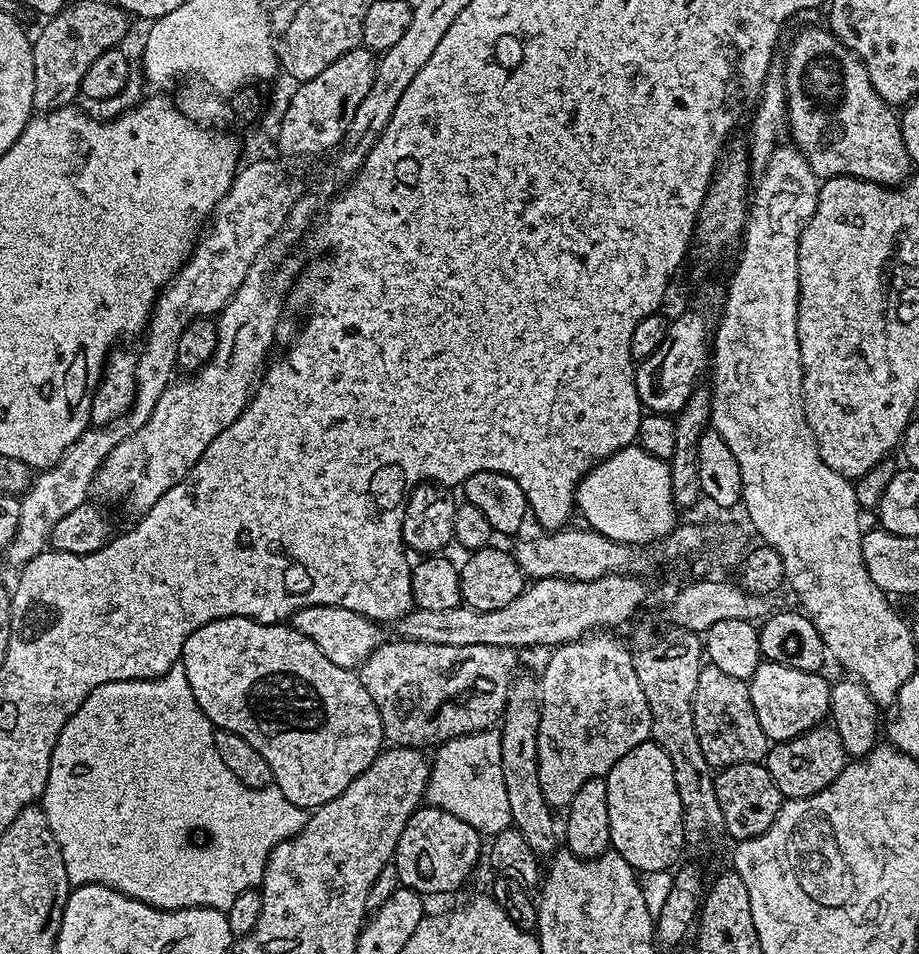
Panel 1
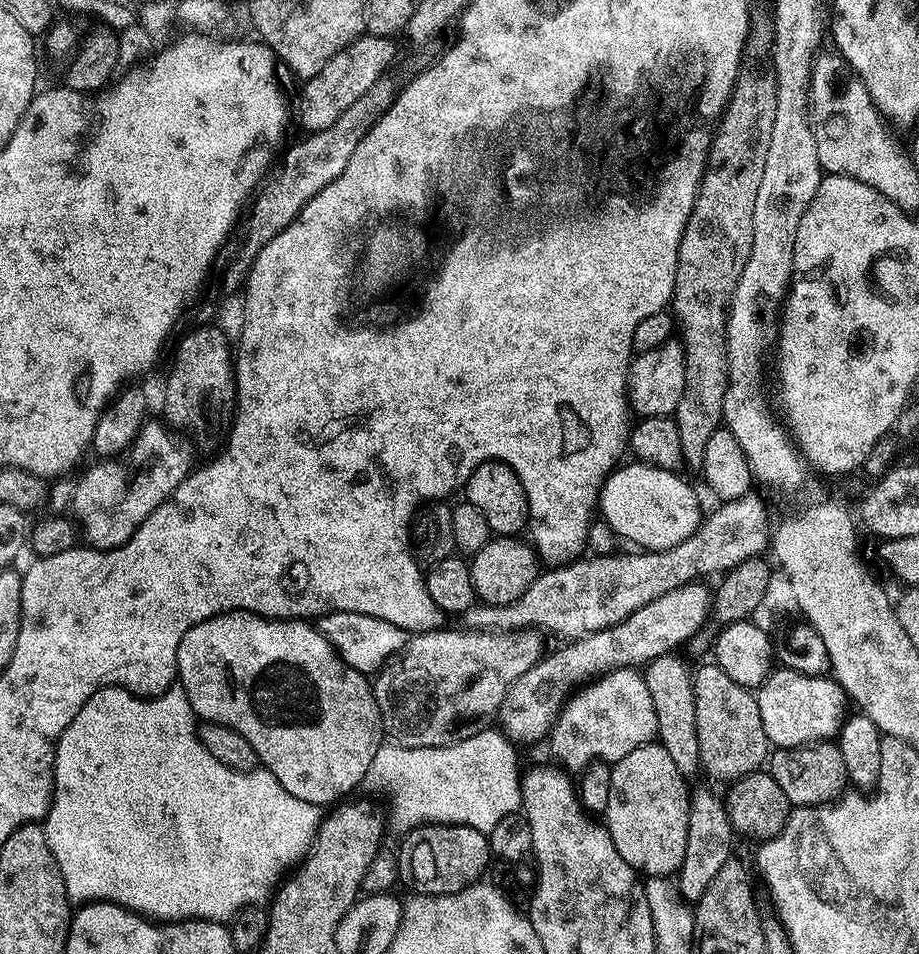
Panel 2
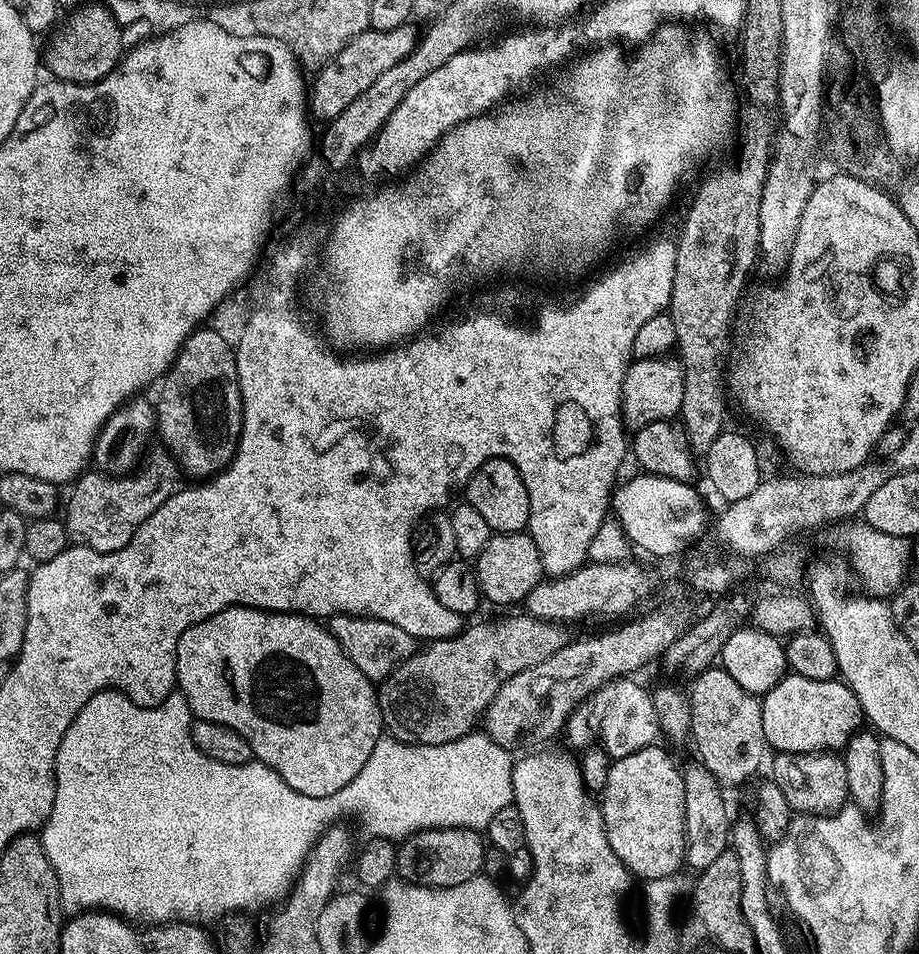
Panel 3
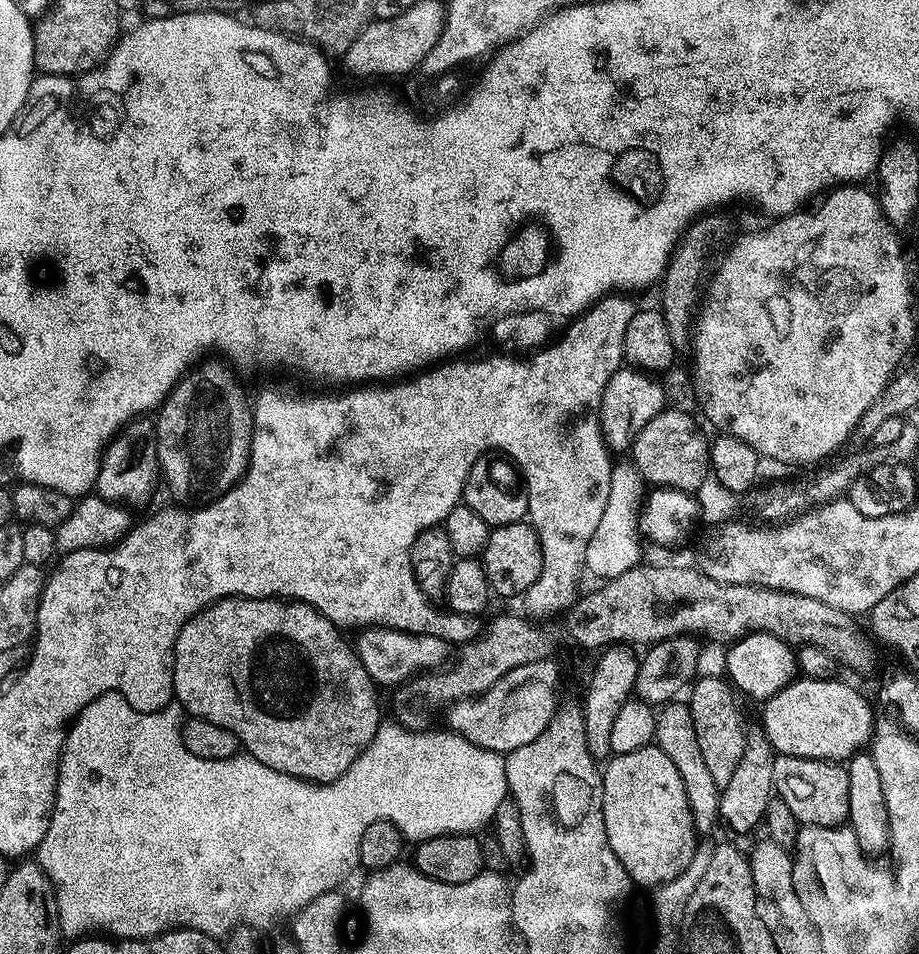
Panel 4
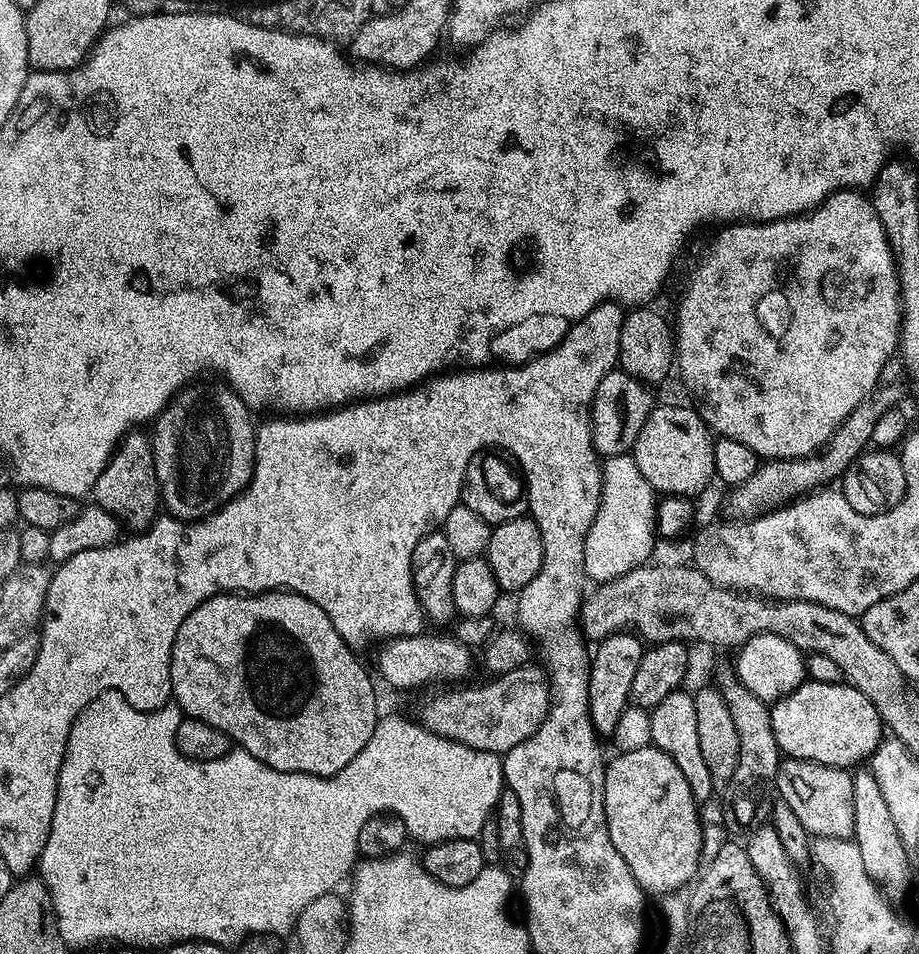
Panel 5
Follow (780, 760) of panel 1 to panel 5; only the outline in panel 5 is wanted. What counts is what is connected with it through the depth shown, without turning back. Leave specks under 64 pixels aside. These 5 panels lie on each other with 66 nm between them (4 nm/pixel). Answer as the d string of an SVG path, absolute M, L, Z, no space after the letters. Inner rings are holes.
M784 758L776 771L774 788L780 791L779 799L802 822L809 837L826 840L847 840L854 830L853 773L847 768L835 768L809 760Z

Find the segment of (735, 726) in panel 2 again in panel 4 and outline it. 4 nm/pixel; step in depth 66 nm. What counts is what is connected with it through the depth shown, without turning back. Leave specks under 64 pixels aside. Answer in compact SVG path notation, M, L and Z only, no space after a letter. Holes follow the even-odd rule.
M723 675L703 676L691 685L686 703L694 722L694 734L698 734L702 758L706 761L714 782L723 790L730 778L734 778L734 770L738 770L738 764L747 754L750 745L748 724L744 721L744 708L740 705L741 693Z

